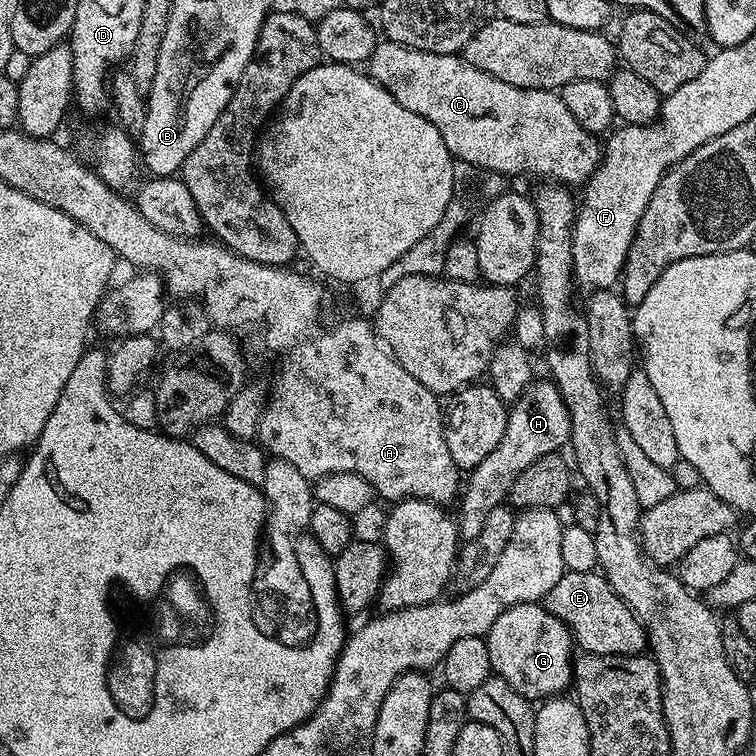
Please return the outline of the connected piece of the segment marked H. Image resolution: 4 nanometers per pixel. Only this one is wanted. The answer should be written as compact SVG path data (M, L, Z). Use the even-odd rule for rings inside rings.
M533 379L526 391L509 407L506 434L502 434L502 442L498 442L491 454L467 473L458 496L460 513L455 513L454 516L461 541L478 538L490 510L507 501L508 492L514 486L518 474L522 474L522 470L534 466L538 458L559 453L560 447L563 444L565 447L571 441L572 427L568 407L562 402L562 394L551 379L543 379Z

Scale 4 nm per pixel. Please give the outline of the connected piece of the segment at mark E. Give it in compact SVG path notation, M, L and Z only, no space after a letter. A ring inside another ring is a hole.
M565 571L542 601L550 614L554 614L572 633L575 647L581 653L639 656L646 648L646 633L630 606L610 586L599 571Z

